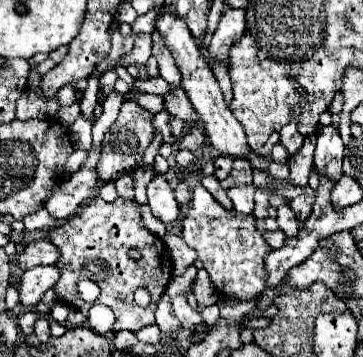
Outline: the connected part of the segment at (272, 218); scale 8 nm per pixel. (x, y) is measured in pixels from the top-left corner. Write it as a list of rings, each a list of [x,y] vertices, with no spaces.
[[[268,207],[268,217],[264,219],[256,219],[256,227],[260,229],[260,233],[266,233],[266,231],[278,231],[278,223],[276,223],[276,209],[274,207]]]

